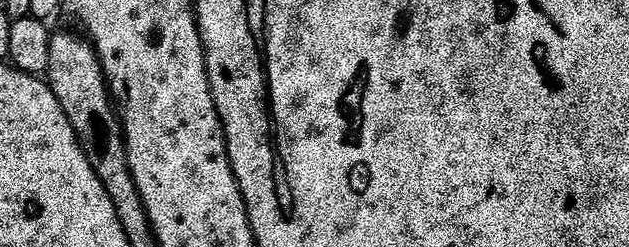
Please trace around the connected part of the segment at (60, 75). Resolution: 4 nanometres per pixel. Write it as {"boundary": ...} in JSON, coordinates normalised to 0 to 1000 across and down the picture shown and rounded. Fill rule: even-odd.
{"boundary":[[[91,130],[81,146],[70,312],[79,364],[89,385],[108,498],[114,498],[127,595],[143,672],[156,696],[162,753],[176,773],[207,773],[213,765],[213,729],[208,725],[207,680],[200,668],[200,583],[194,514],[173,385],[169,312],[162,300],[162,263],[156,251],[154,202],[135,146],[130,150]]]}

